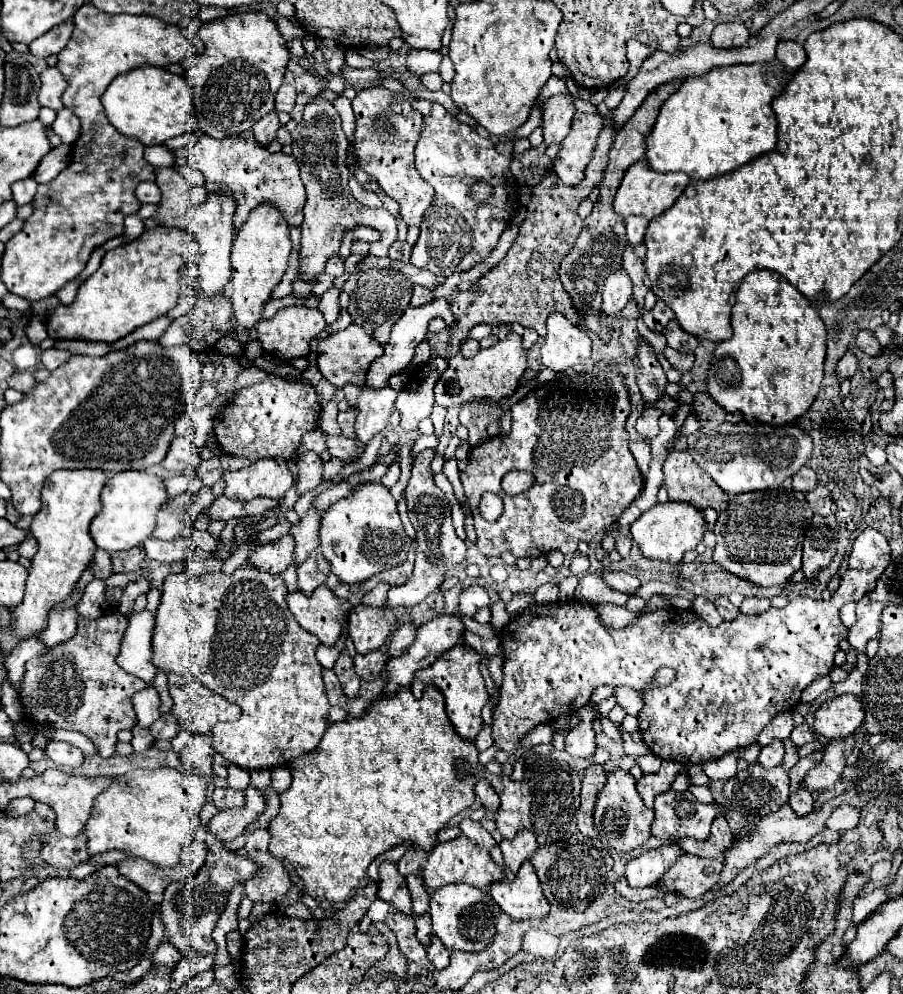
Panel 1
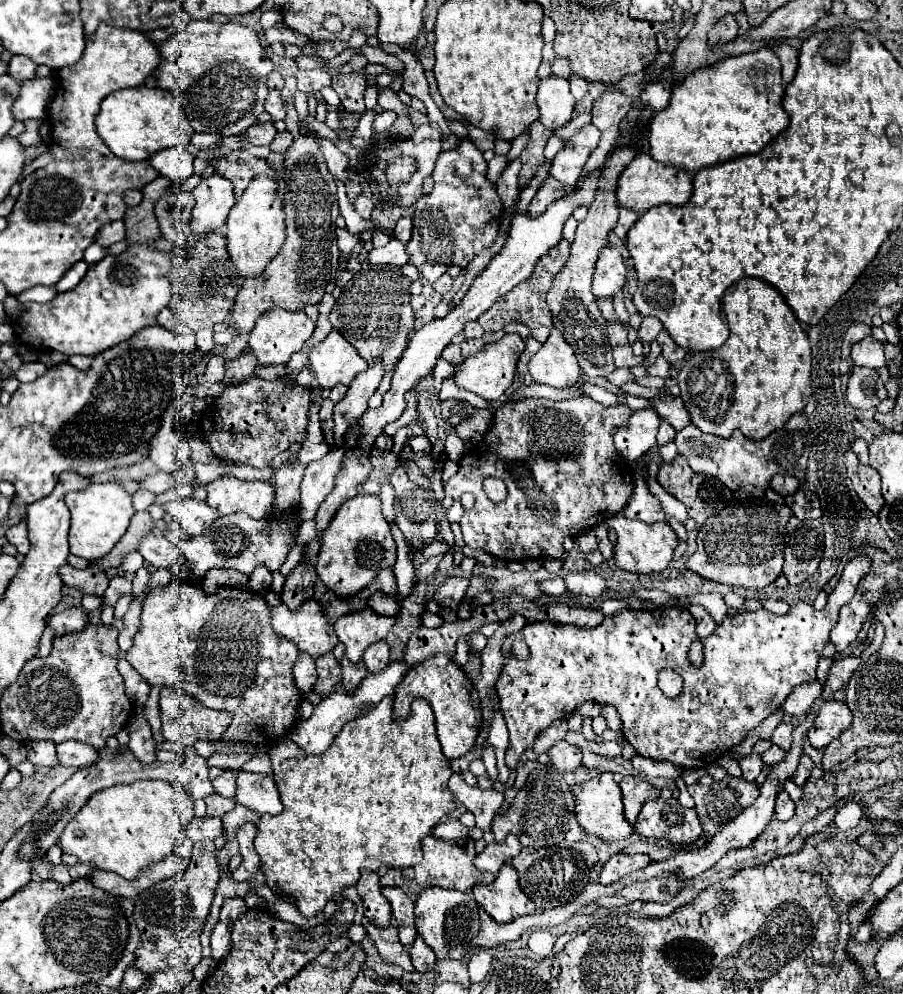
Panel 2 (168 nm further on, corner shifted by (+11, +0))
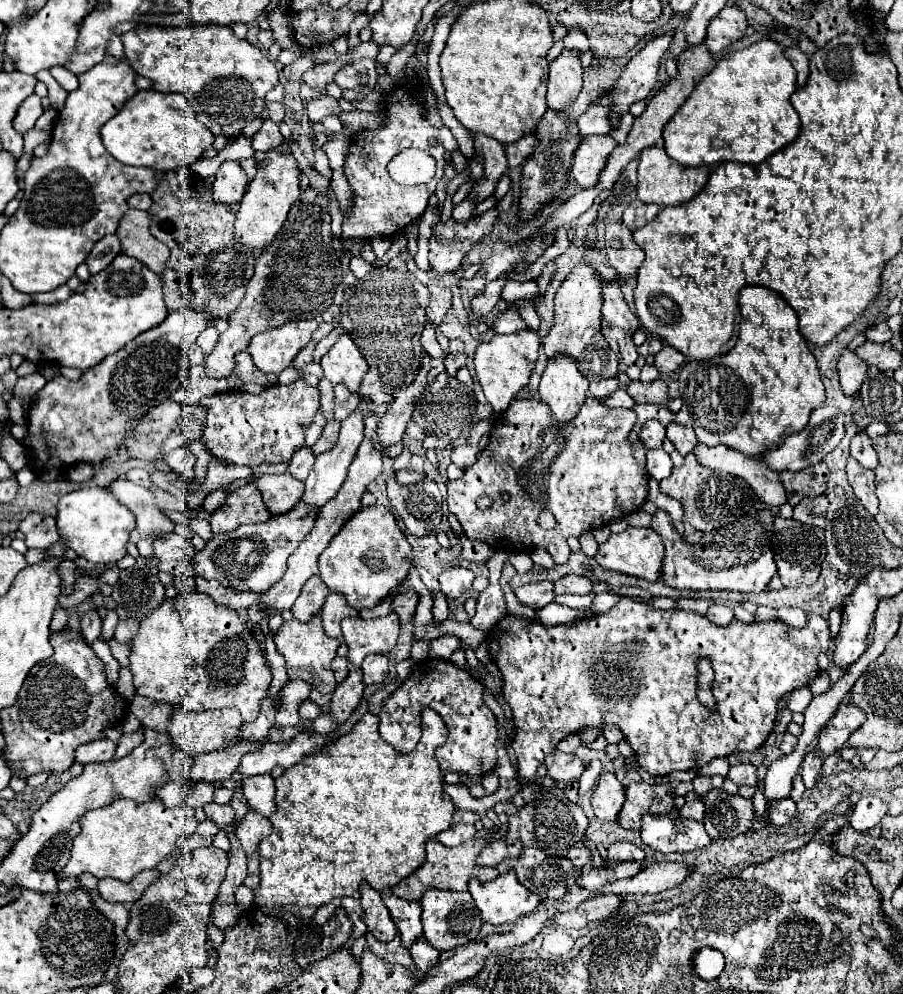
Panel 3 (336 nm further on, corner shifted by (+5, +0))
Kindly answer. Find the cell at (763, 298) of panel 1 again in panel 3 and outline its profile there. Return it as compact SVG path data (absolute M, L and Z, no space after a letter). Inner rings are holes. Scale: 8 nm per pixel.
M746 285L740 289L738 309L744 321L740 323L734 349L708 361L688 361L682 367L678 381L684 403L674 415L674 421L694 427L698 441L704 445L728 445L744 455L758 457L768 449L776 449L788 433L796 433L806 427L810 413L824 401L824 385L806 339L800 333L792 339L792 333L798 331L798 315L778 293L760 285Z

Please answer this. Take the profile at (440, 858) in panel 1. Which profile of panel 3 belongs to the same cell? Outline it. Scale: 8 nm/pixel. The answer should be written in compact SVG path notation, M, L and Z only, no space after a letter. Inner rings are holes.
M430 839L426 843L426 863L418 867L410 877L402 879L398 885L394 885L390 891L396 897L408 899L408 901L418 901L424 891L436 887L436 889L448 889L448 891L464 891L468 887L468 879L472 877L472 871L476 867L476 857L486 845L484 839L470 839L458 847L446 847L438 843L436 839Z

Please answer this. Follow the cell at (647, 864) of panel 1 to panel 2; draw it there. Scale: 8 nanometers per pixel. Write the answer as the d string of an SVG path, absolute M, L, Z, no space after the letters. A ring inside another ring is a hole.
M624 853L612 855L606 861L606 865L602 867L602 873L598 877L598 883L610 885L610 883L622 879L624 875L628 875L632 871L644 869L644 865L648 865L648 863L650 863L650 857L648 855L624 855Z

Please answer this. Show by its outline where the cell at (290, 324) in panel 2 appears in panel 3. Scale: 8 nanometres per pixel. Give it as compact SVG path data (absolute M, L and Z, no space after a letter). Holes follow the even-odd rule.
M314 319L288 321L282 327L274 327L274 329L268 329L266 333L254 335L248 351L260 371L278 375L292 363L298 351L308 345L316 329L318 329L318 323Z

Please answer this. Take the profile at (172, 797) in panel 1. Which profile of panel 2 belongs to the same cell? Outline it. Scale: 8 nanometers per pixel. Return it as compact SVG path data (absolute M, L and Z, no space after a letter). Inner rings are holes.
M136 781L132 785L114 785L94 793L88 803L66 823L60 845L64 853L76 855L80 863L106 869L134 879L140 869L162 861L186 839L186 827L194 819L192 797L182 787L166 781Z

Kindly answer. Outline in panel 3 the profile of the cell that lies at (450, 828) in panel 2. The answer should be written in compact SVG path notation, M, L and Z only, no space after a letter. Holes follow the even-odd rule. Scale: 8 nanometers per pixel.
M458 823L458 825L452 825L450 829L438 833L436 839L438 839L442 845L446 845L446 847L456 847L456 845L472 839L474 835L476 835L474 825L470 825L470 823Z

